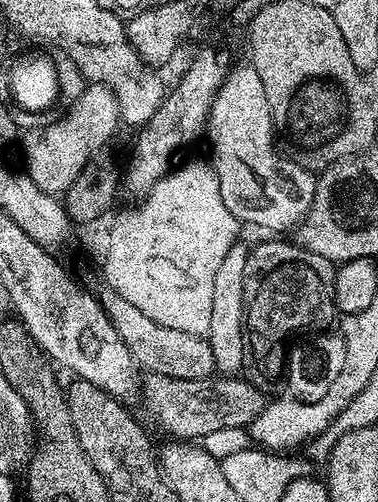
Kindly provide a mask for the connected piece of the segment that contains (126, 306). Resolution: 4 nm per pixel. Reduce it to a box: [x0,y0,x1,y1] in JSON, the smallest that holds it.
[100,287,215,381]

